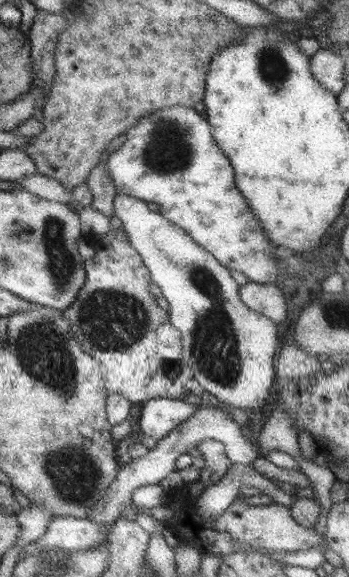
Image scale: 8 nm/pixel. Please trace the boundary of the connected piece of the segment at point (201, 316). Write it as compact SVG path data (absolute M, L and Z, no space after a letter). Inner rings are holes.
M118 192L114 198L114 216L123 223L122 228L142 256L153 283L167 299L171 324L182 334L183 356L197 382L229 409L240 410L244 420L254 418L255 414L260 417L275 382L275 350L279 344L276 323L247 308L239 298L240 285L231 277L230 270L199 246L186 230L166 220L160 213L151 211L145 201Z

